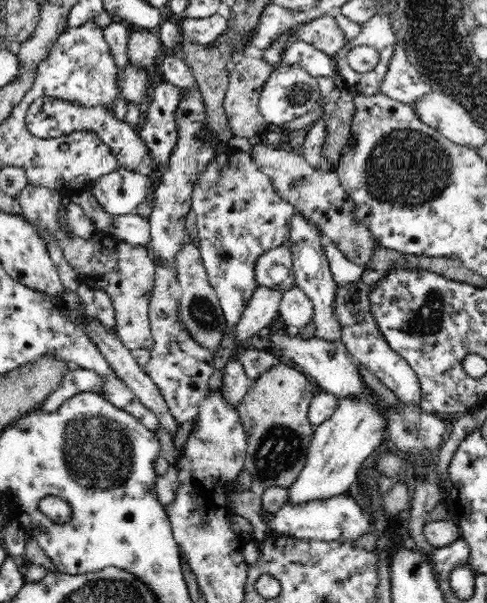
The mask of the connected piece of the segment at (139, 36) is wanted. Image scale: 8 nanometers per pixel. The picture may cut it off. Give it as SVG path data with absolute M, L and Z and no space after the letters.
M135 29L130 32L128 40L129 63L138 67L150 67L158 51L162 47L159 36L155 31Z

